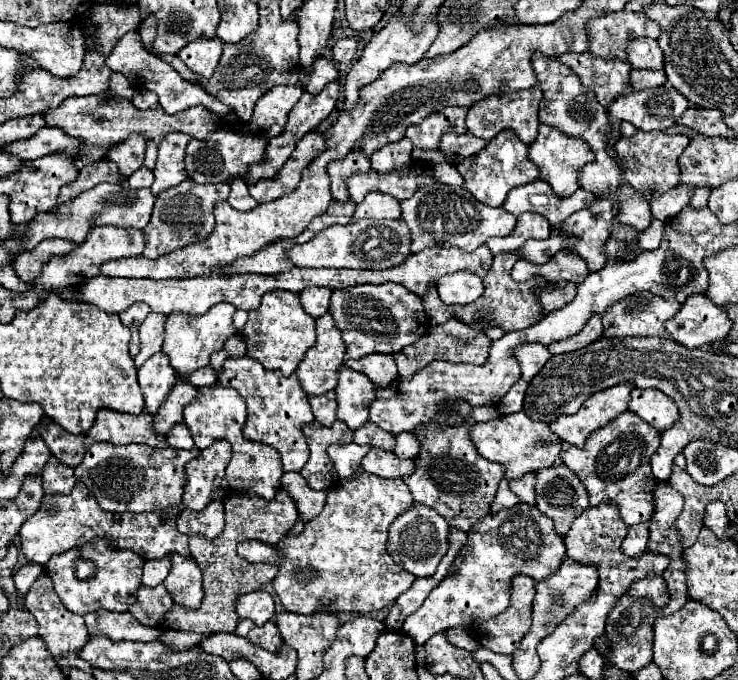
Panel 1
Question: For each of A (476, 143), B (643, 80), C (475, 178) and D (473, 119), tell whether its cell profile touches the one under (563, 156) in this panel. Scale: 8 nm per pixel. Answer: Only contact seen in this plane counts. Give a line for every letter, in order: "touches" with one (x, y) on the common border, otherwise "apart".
A: apart
B: apart
C: touches (533, 162)
D: touches (537, 134)

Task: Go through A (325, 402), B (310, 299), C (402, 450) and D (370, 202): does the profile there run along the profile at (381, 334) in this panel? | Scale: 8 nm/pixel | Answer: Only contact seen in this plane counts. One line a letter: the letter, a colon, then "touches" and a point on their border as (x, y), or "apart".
A: apart
B: touches (329, 300)
C: apart
D: apart

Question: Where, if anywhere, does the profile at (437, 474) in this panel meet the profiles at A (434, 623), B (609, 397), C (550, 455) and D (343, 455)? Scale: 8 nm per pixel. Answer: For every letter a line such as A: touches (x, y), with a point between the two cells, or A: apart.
A: touches (477, 521)
B: apart
C: touches (484, 456)
D: apart

